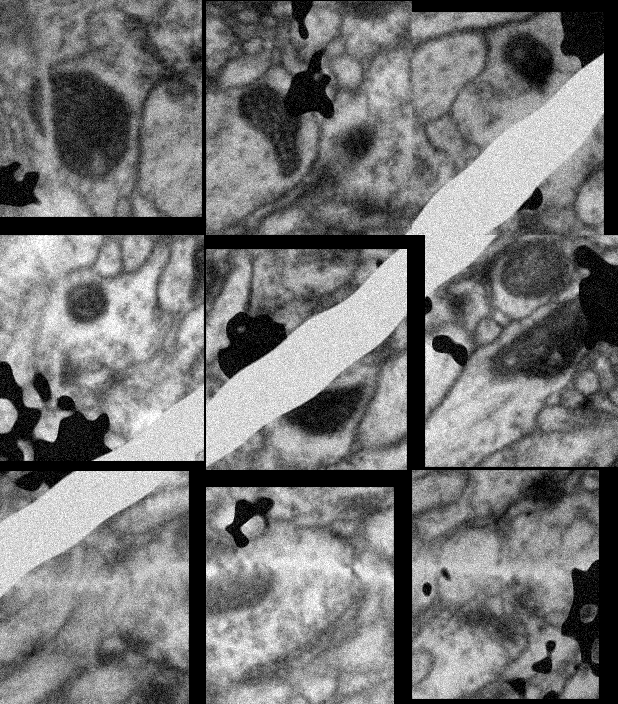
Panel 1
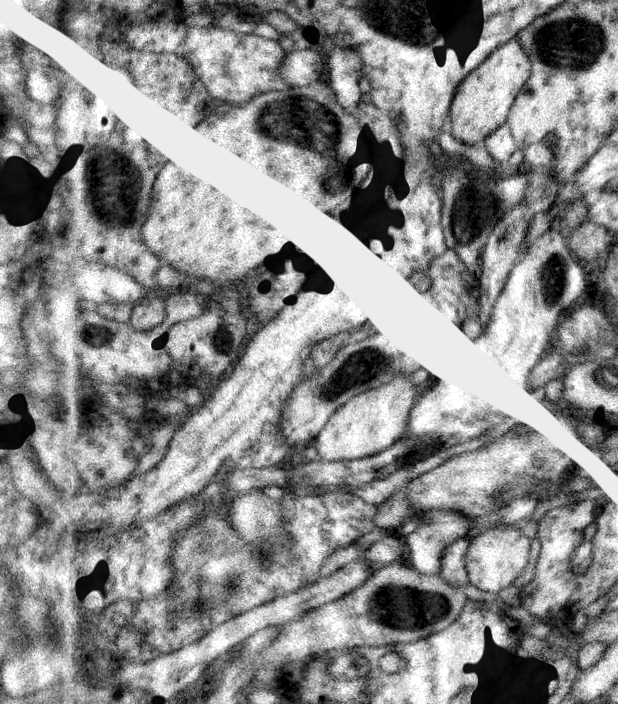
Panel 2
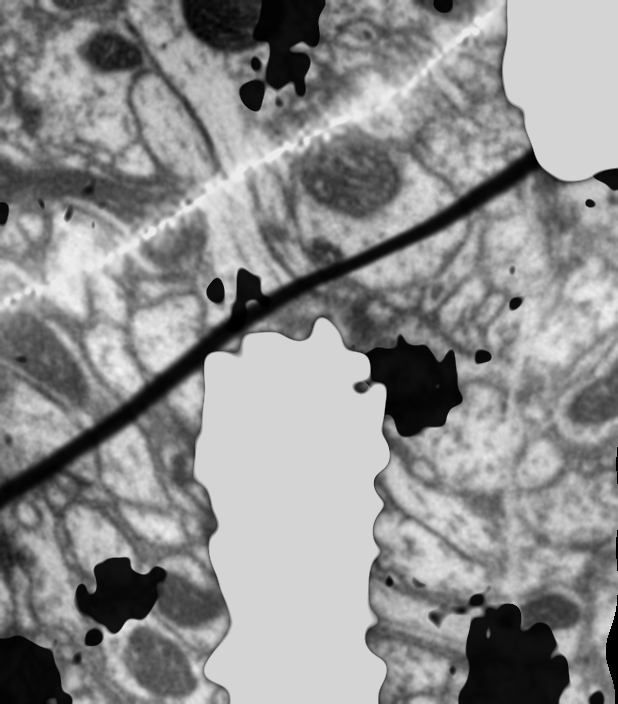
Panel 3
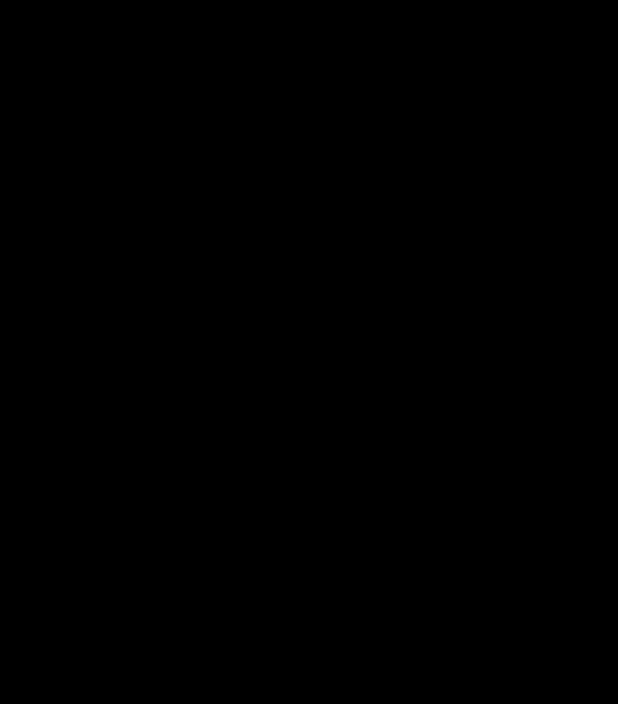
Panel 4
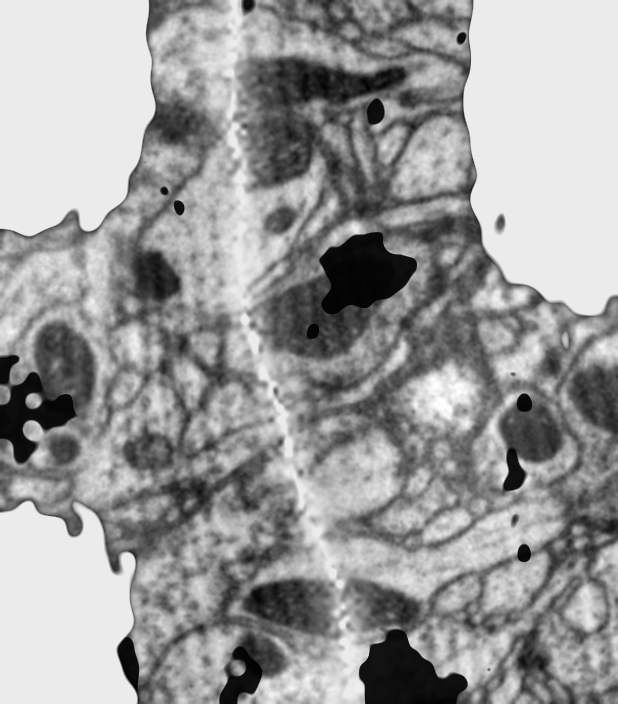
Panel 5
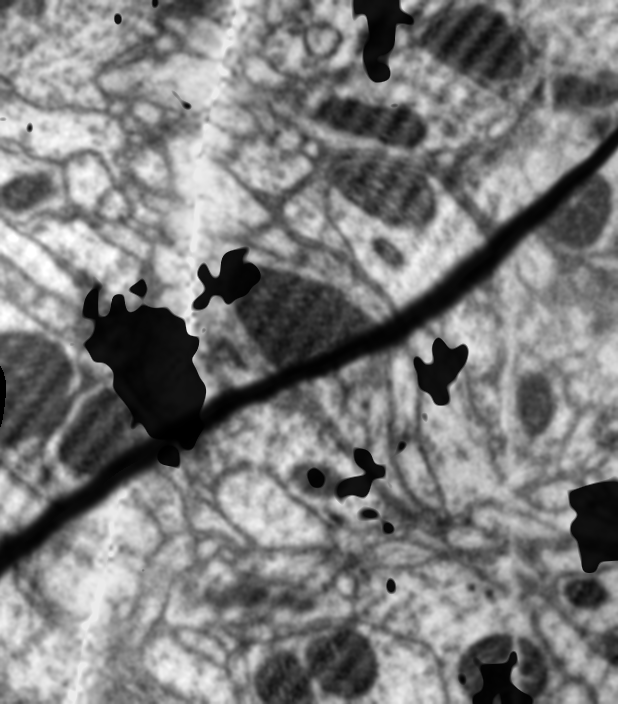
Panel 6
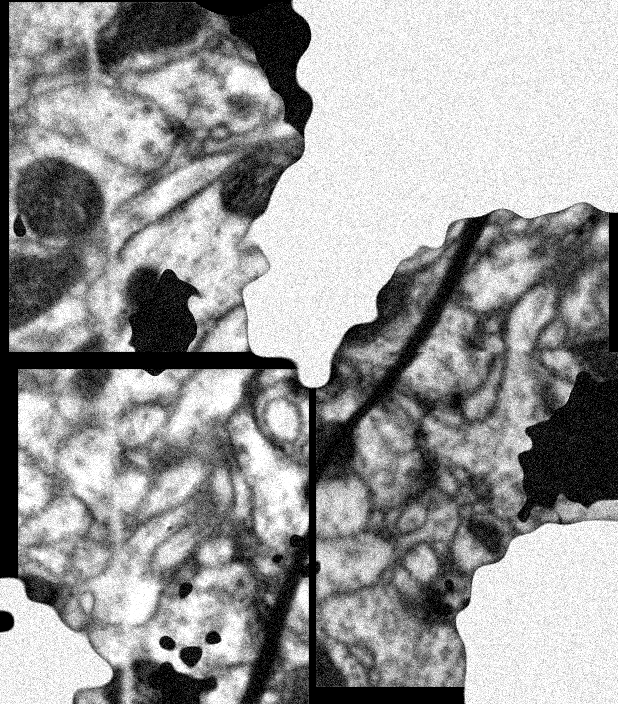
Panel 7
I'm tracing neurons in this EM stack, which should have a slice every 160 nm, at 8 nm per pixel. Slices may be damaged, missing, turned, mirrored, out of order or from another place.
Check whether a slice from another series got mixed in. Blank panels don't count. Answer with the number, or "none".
none

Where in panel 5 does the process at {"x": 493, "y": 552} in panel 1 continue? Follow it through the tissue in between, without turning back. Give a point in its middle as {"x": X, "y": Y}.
{"x": 511, "y": 587}

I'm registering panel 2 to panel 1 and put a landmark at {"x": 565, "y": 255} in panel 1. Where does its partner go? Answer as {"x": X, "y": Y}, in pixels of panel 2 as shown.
{"x": 538, "y": 222}

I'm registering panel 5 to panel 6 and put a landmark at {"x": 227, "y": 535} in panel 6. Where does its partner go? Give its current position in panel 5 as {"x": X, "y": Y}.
{"x": 368, "y": 537}

